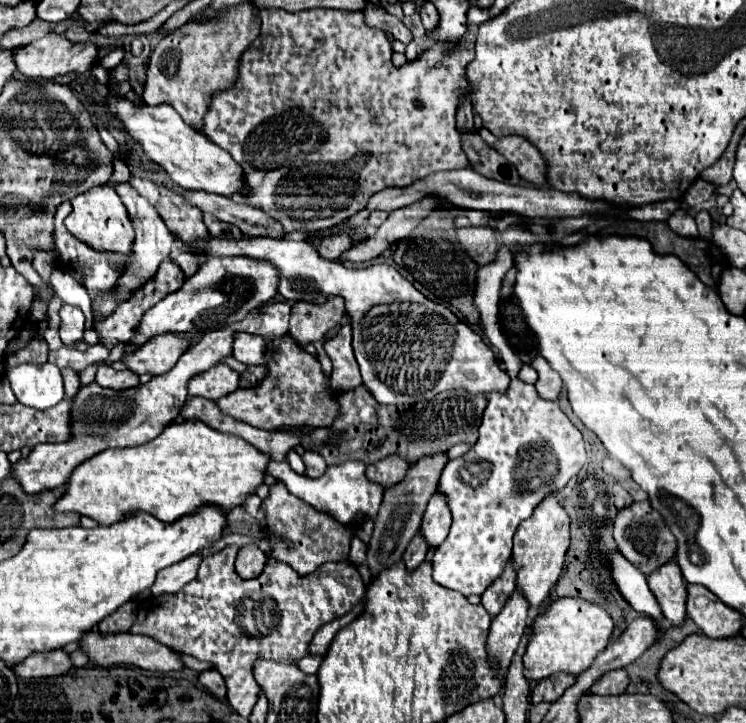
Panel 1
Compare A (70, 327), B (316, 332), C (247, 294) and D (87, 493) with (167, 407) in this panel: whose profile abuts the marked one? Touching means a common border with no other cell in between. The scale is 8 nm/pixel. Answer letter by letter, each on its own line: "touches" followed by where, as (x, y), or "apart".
A: apart
B: touches (289, 318)
C: touches (241, 319)
D: touches (115, 447)

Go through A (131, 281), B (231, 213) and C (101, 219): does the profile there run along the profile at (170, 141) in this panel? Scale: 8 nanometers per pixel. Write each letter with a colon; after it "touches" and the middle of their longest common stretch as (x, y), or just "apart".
A: apart
B: touches (214, 193)
C: apart

